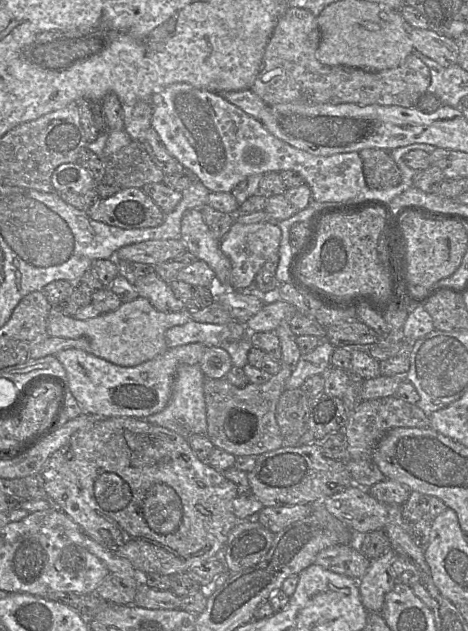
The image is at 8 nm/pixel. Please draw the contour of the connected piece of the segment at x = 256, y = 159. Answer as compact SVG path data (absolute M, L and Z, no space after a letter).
M174 83L155 92L150 98L151 127L158 133L166 150L211 192L231 192L251 175L291 170L299 173L311 190L312 200L320 203L344 203L355 198L365 187L362 160L358 152L315 156L297 149L272 135L262 123L225 100L220 94Z

